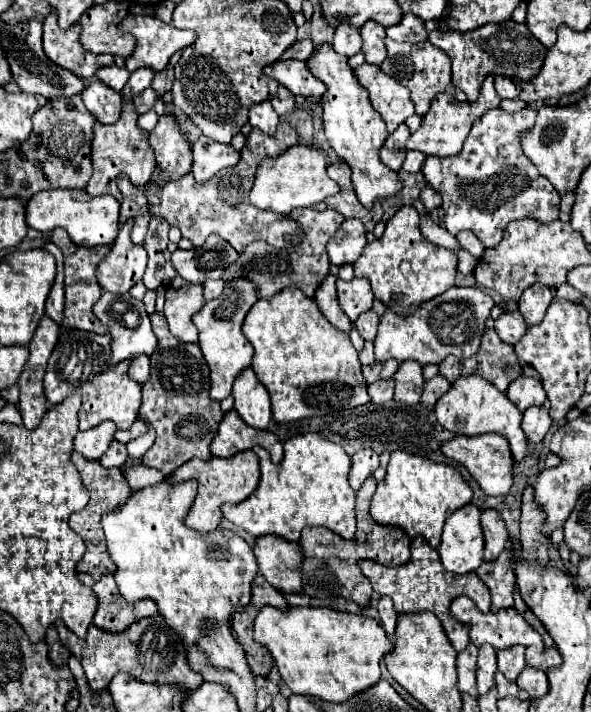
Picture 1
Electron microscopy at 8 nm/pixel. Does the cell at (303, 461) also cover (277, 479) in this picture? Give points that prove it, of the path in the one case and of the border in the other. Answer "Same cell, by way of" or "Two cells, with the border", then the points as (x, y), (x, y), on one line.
Same cell, by way of (290, 467), (282, 483), (276, 485)

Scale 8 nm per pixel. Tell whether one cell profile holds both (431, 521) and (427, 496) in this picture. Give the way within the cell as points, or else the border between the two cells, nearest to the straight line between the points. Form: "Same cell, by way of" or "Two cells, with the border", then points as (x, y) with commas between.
Same cell, by way of (439, 511)

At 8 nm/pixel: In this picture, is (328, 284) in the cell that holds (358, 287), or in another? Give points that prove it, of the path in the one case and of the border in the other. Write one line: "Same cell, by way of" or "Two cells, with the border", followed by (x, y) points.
Two cells, with the border (338, 278), (338, 280), (336, 281), (338, 303), (341, 305), (343, 312), (345, 312), (345, 314), (349, 317), (349, 320), (352, 320), (352, 323)

